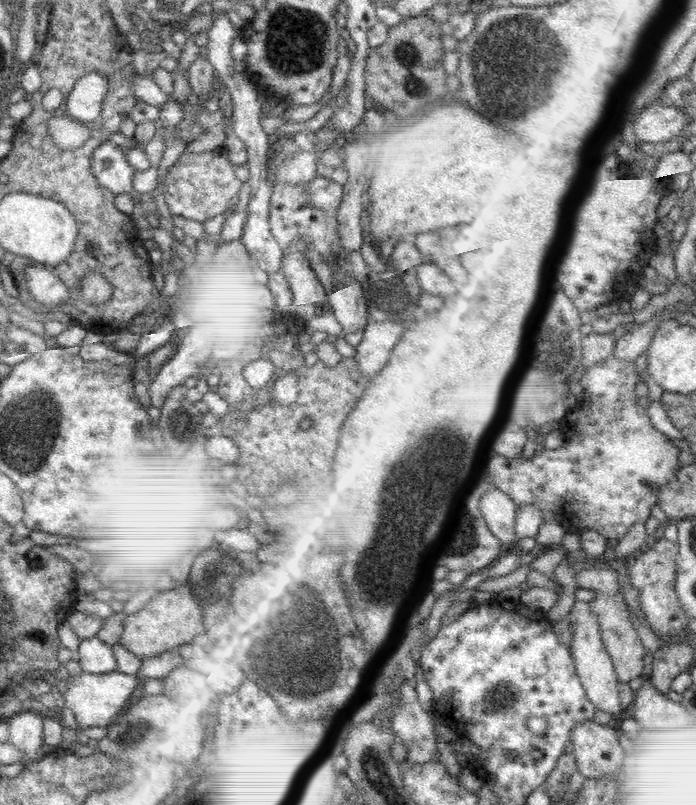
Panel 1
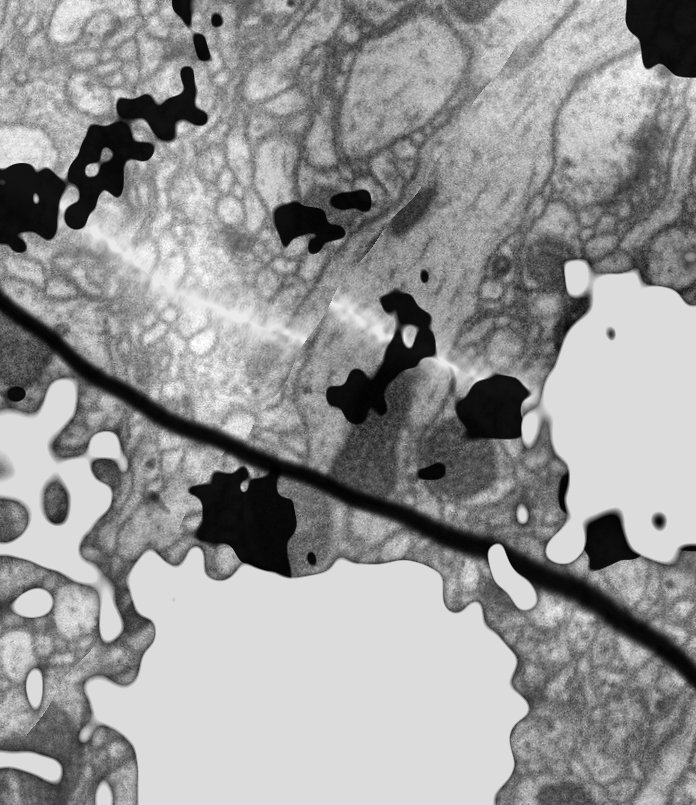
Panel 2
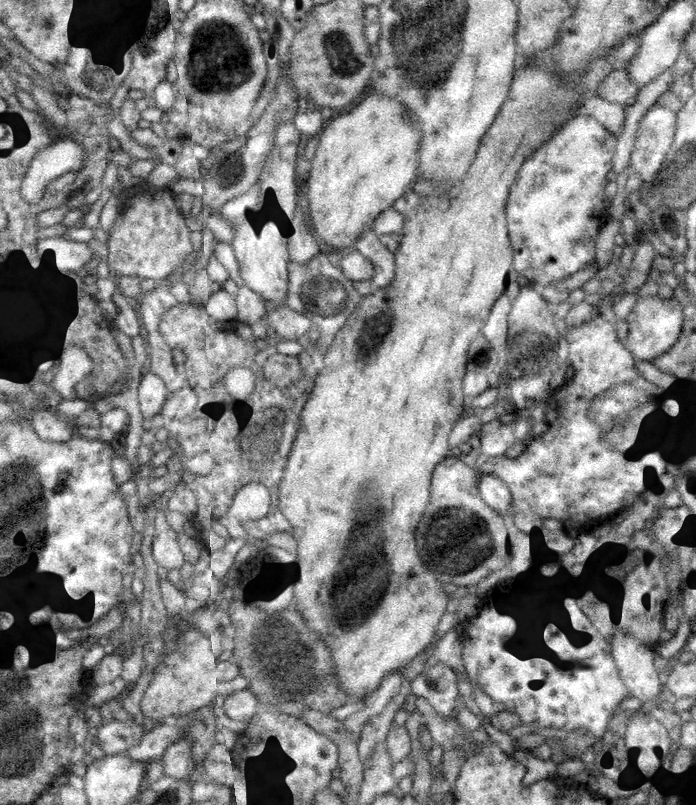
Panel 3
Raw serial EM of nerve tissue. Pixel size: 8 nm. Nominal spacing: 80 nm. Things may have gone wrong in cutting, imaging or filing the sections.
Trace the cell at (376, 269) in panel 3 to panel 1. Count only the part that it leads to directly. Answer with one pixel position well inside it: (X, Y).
(405, 256)

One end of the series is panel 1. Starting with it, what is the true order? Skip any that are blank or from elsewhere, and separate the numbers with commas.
1, 2, 3

